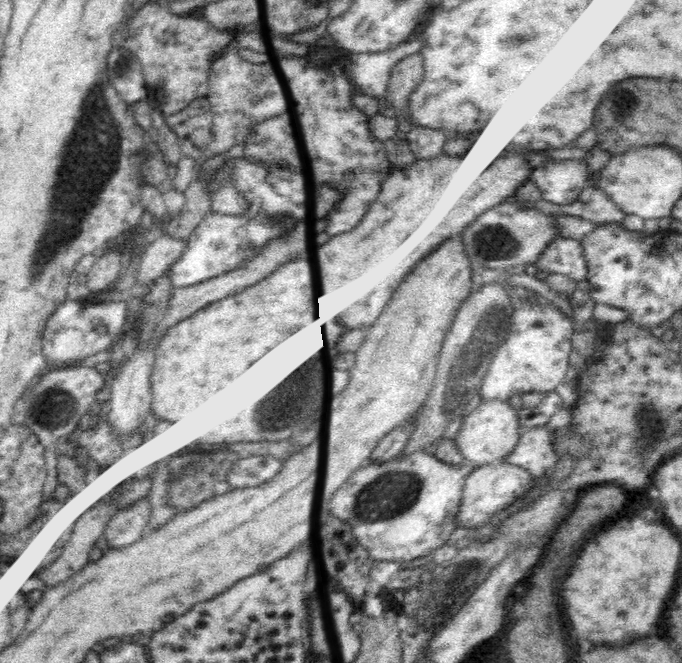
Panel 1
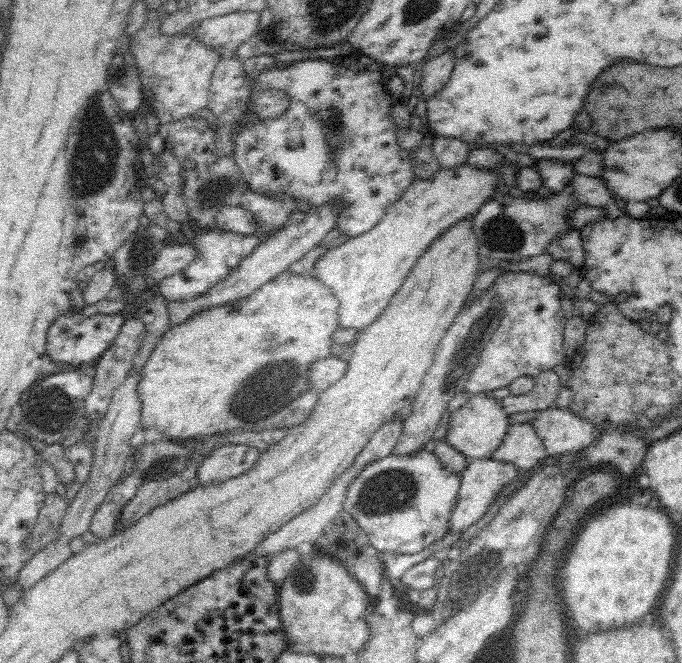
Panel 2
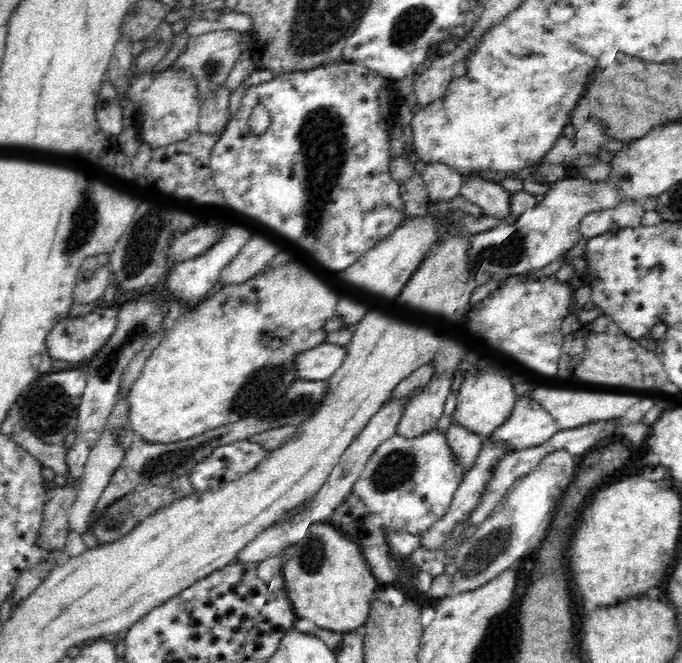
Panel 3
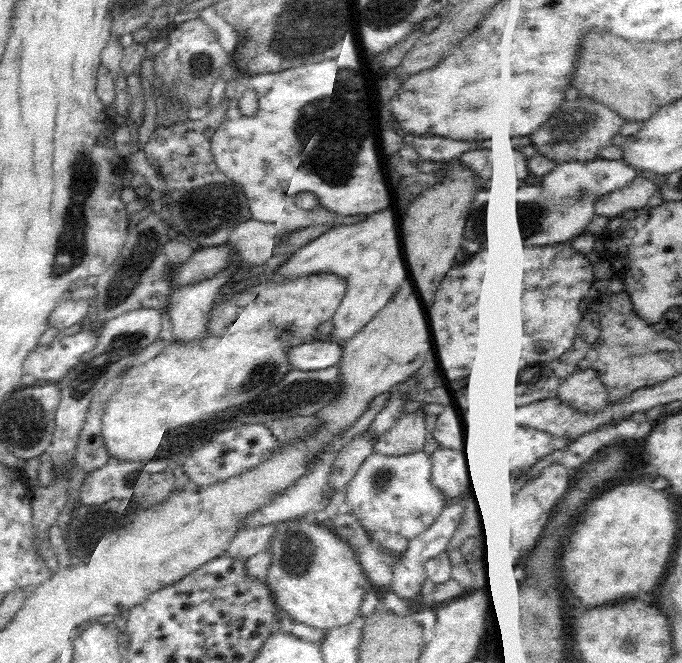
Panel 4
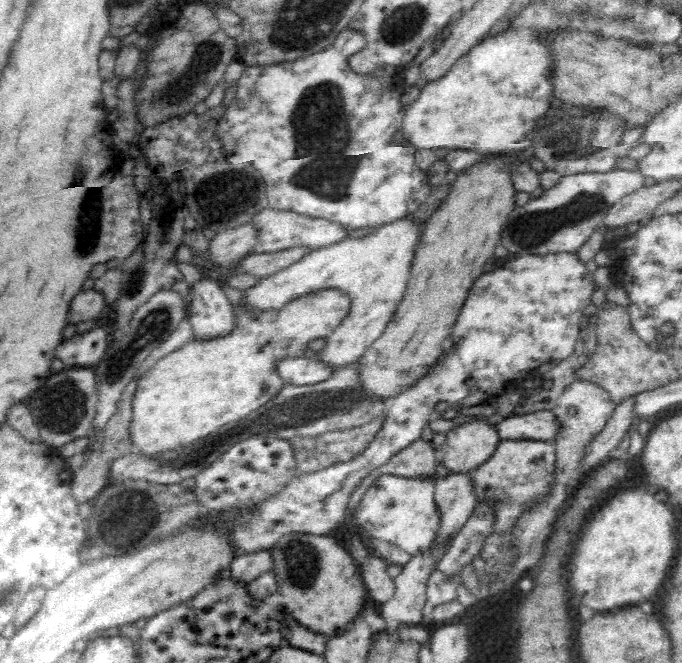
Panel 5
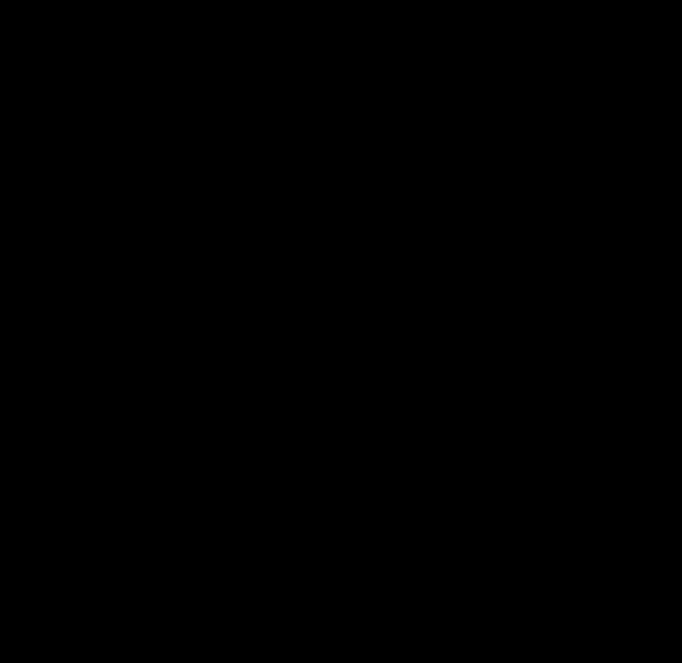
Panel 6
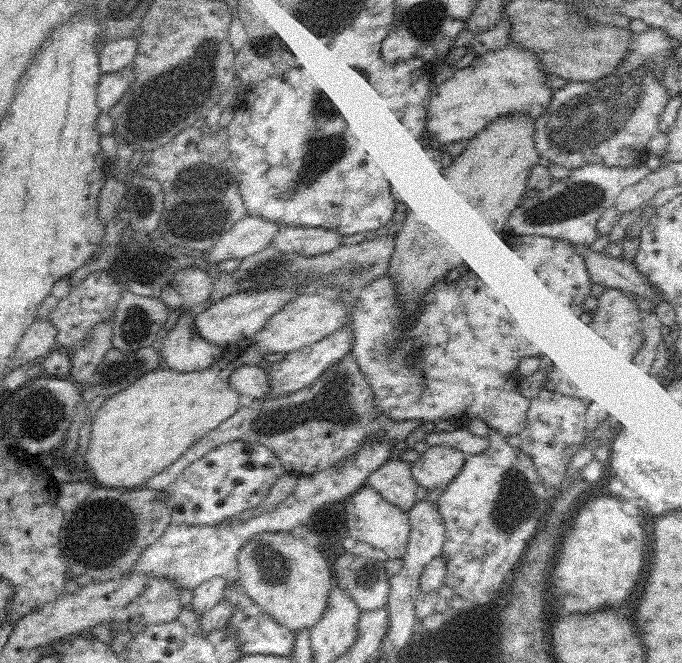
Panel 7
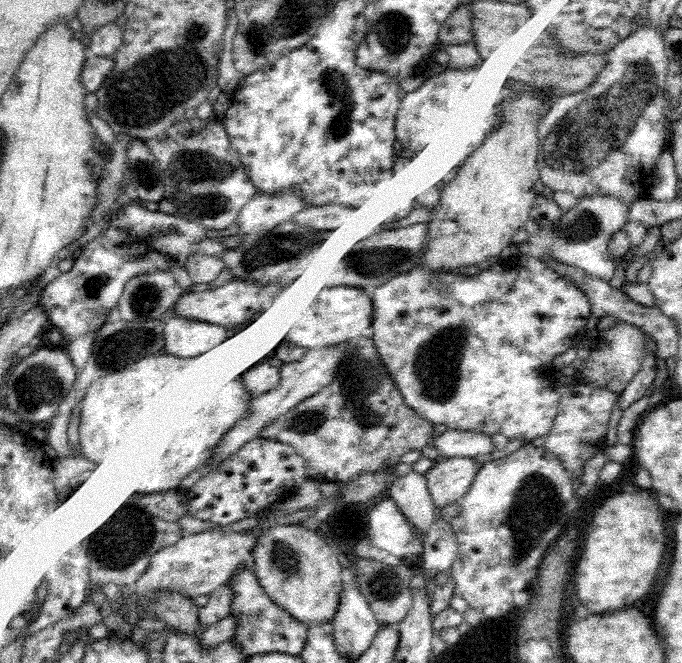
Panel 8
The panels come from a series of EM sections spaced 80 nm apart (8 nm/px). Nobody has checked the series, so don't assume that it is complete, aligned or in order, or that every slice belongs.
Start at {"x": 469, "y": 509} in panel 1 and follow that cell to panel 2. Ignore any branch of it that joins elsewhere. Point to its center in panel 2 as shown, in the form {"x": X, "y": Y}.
{"x": 483, "y": 479}

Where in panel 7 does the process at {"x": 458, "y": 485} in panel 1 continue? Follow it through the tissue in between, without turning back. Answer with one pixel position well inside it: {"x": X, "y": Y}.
{"x": 386, "y": 526}

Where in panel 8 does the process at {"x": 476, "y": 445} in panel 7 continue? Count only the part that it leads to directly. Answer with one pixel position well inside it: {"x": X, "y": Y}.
{"x": 452, "y": 444}

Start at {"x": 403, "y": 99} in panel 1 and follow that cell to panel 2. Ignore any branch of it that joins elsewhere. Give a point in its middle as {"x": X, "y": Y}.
{"x": 436, "y": 73}

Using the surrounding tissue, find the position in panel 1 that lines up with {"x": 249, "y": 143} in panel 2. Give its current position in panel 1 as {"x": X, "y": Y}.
{"x": 252, "y": 130}

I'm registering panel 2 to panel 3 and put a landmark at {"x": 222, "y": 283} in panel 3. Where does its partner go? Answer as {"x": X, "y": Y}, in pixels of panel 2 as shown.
{"x": 220, "y": 294}

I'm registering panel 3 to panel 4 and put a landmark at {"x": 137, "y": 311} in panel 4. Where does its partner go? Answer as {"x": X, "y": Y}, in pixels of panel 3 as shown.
{"x": 148, "y": 290}

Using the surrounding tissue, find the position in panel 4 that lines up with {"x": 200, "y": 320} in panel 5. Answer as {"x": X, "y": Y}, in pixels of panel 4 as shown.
{"x": 180, "y": 334}

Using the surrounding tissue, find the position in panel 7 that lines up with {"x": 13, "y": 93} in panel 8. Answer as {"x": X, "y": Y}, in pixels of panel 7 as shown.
{"x": 20, "y": 111}

